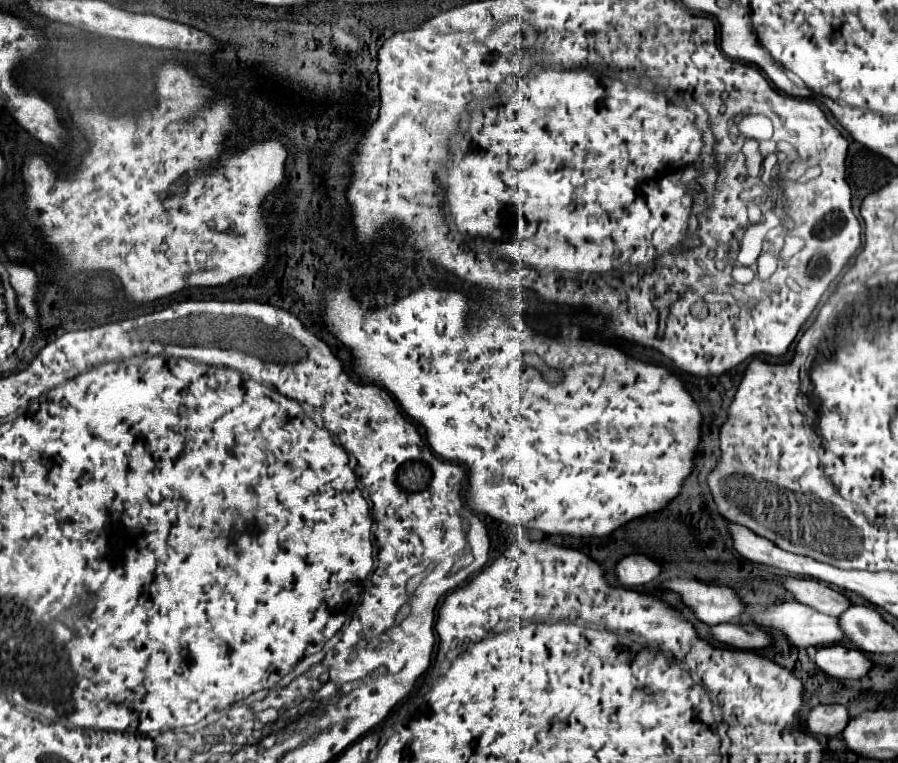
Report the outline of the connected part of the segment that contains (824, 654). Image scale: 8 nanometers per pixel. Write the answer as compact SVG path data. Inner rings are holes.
M830 645L808 649L808 655L816 661L816 665L836 679L862 679L862 675L870 673L874 663L856 647L846 645Z

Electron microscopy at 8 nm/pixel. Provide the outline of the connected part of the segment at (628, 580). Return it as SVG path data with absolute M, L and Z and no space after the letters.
M628 555L616 565L616 579L620 585L638 587L646 585L660 575L660 563L648 555Z

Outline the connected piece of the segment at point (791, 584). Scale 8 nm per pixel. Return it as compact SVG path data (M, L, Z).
M788 577L782 581L782 585L786 591L792 593L792 597L798 603L810 605L810 607L814 607L826 615L838 617L838 615L842 615L842 611L848 611L848 607L852 605L844 593L840 593L840 591L836 591L836 589L816 581L816 579Z

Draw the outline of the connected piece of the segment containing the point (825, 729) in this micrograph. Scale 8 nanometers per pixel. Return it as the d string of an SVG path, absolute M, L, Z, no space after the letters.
M820 705L808 713L806 727L814 735L834 737L846 729L848 721L850 715L844 705Z

